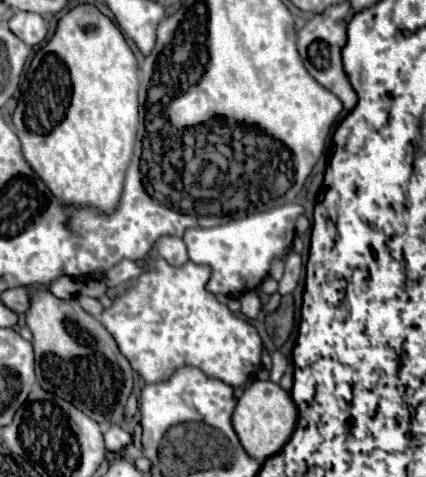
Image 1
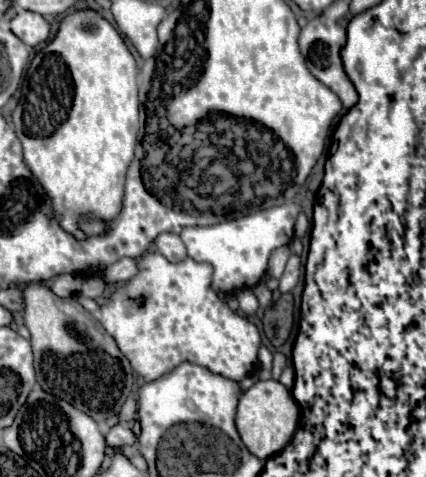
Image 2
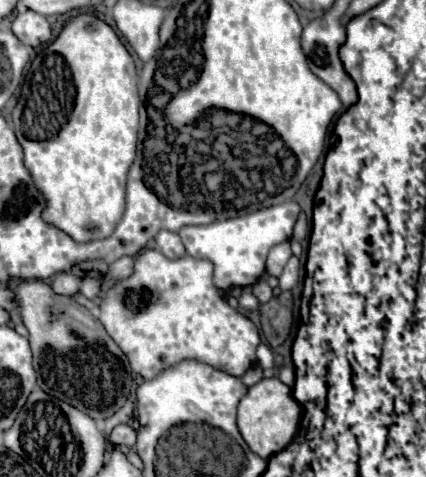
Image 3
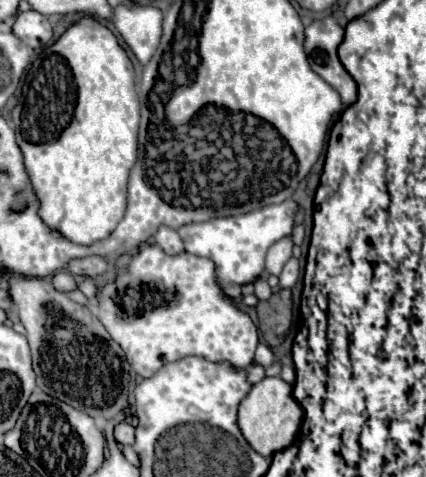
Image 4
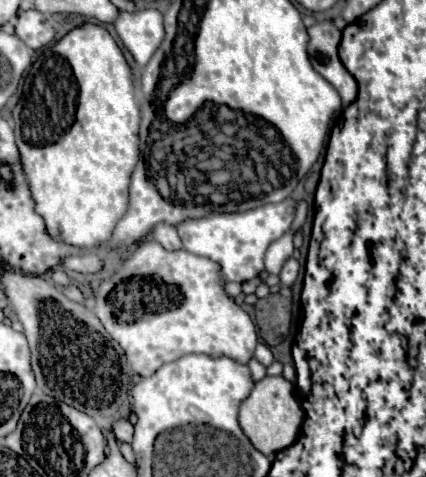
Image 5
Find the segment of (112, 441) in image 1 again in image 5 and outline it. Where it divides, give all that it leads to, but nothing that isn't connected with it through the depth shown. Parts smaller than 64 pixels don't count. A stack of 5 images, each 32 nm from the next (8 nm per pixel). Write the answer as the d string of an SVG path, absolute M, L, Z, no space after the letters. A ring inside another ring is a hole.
M116 416L112 418L112 428L114 428L114 434L120 442L132 442L132 424L128 418L122 418L122 416Z

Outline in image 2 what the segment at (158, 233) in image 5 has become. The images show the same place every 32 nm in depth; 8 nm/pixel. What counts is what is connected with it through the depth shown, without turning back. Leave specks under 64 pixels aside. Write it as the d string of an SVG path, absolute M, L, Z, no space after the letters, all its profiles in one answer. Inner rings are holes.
M162 232L154 240L154 244L156 244L156 250L160 254L164 254L168 260L184 260L184 256L186 256L186 248L184 248L184 244L182 244L182 240L180 240L178 234Z

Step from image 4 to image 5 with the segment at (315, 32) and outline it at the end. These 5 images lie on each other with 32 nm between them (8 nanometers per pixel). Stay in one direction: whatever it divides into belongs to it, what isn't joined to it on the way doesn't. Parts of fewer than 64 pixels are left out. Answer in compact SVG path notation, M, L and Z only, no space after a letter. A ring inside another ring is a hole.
M326 20L316 22L312 28L308 28L308 34L310 34L308 54L314 70L320 72L336 88L344 106L352 104L358 96L358 84L338 56L342 32L332 22Z

